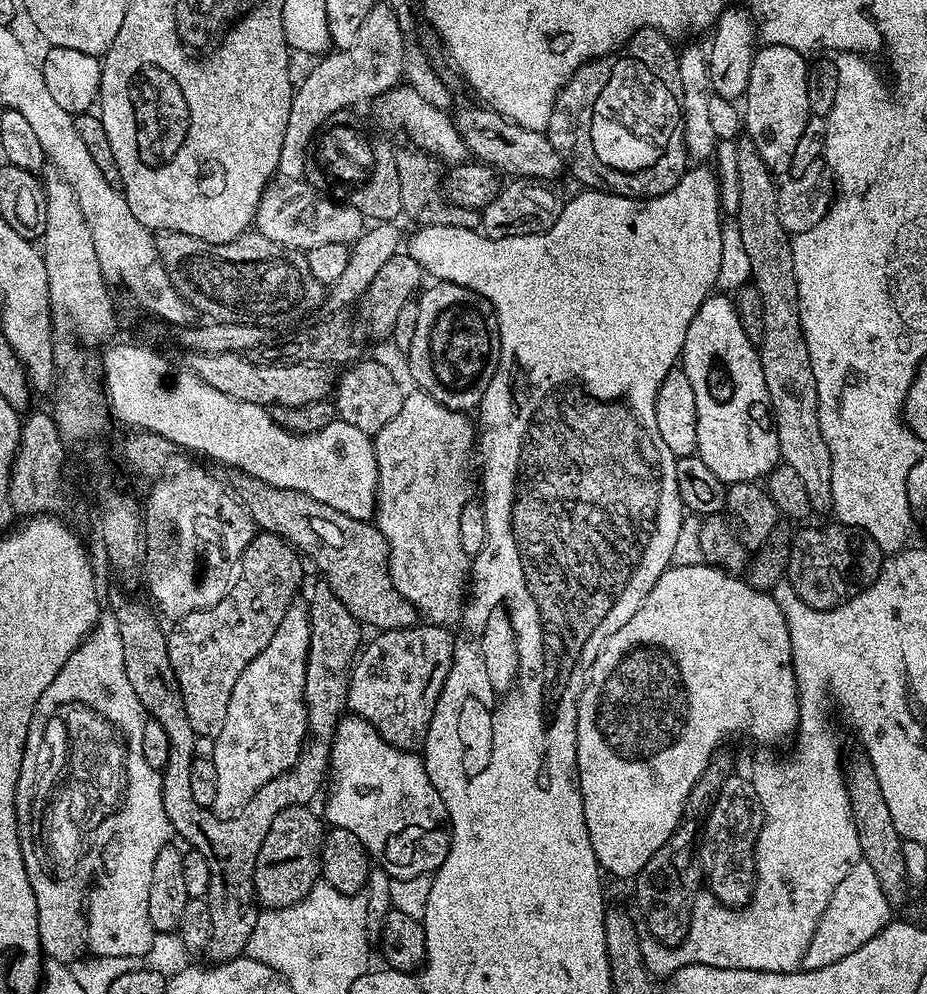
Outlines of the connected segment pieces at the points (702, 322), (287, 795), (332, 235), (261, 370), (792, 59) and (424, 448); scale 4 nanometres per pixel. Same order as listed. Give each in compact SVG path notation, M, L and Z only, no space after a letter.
M713 294L702 302L680 351L684 373L694 386L696 452L725 485L760 482L781 463L780 443L757 345L746 338L735 303L724 296Z
M317 584L312 592L312 601L306 604L308 617L312 619L304 687L310 739L292 769L266 782L266 786L262 786L262 790L258 790L258 794L246 802L243 810L229 820L218 818L210 808L198 806L190 791L190 762L196 756L197 734L194 726L190 726L174 666L170 666L168 637L165 629L160 629L161 621L157 613L124 592L112 592L108 596L112 603L111 615L118 618L118 634L122 634L126 678L130 678L130 686L134 686L134 694L138 694L138 702L142 702L145 713L162 726L168 739L168 757L162 770L162 804L166 806L166 818L172 823L173 833L177 837L180 835L191 851L202 854L202 858L210 862L210 890L206 899L210 908L212 933L206 955L212 962L234 960L245 955L250 934L254 934L254 926L261 913L254 890L254 866L258 850L262 850L262 842L266 842L270 822L274 822L282 810L311 805L311 800L319 792L321 795L330 772L332 736L336 732L337 722L346 712L350 669L354 657L362 648L362 624L328 584Z
M288 178L285 184L269 183L256 206L255 231L283 248L306 253L314 246L338 242L349 246L366 230L366 217L346 202L337 202L331 195L319 192L304 178Z
M223 352L222 354L192 354L187 357L187 367L195 372L200 379L230 394L230 398L242 402L254 402L271 406L306 406L325 399L333 391L334 376L327 367L318 364L298 364L295 362L279 362L280 364L255 364L238 352Z
M781 44L757 47L752 58L750 82L742 100L742 128L754 142L758 154L762 154L762 162L774 174L789 171L798 138L806 130L810 115L810 102L806 98L808 66L805 53Z
M412 390L412 392L409 391L407 395L405 395L404 401L402 402L402 410L398 410L398 414L394 414L394 418L390 418L390 422L386 422L386 426L382 426L382 430L375 433L374 447L376 450L376 483L378 485L378 491L376 493L376 506L374 509L374 523L376 527L379 528L382 535L384 535L384 537L386 538L386 542L388 543L388 575L392 578L392 586L396 589L396 593L399 594L401 598L408 601L408 603L416 609L417 613L419 613L419 615L423 617L423 619L427 621L427 623L442 624L445 626L455 625L457 621L461 619L464 610L464 606L466 603L466 581L469 579L470 576L470 557L468 557L467 554L465 554L462 550L462 537L458 534L458 521L459 515L462 514L462 506L466 506L466 502L473 499L474 496L474 492L472 492L472 456L474 460L474 453L477 451L478 448L477 425L474 423L473 417L471 415L458 412L454 408L447 408L445 404L438 403L436 399L434 399L430 394L426 392Z

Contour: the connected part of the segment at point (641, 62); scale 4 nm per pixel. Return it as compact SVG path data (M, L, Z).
M640 28L615 52L588 61L564 84L556 96L546 135L563 158L567 171L588 190L612 192L615 196L651 198L661 196L684 177L690 157L684 150L684 122L678 78L678 52L665 33Z

